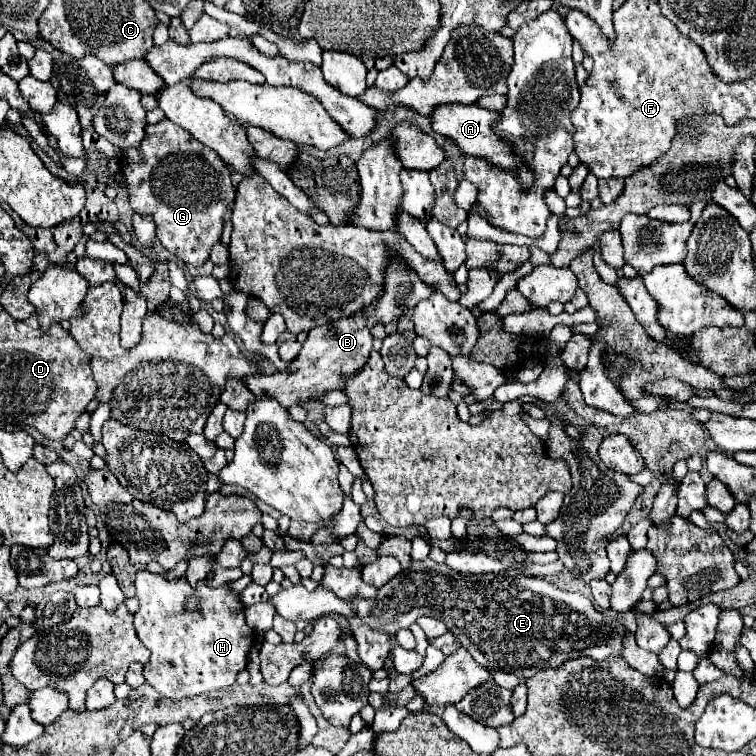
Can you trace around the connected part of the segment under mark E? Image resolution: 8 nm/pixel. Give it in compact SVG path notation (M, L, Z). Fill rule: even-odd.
M433 560L425 562L411 562L407 570L401 570L395 578L391 578L373 600L353 598L353 602L341 602L331 590L325 586L317 586L315 592L307 592L305 586L291 586L289 590L281 590L279 594L271 596L269 602L275 606L275 612L285 620L315 620L329 614L339 616L359 616L363 622L373 626L375 630L385 630L387 634L395 634L401 628L409 628L411 622L419 620L421 616L443 618L449 632L459 640L459 644L487 670L503 670L515 672L519 678L529 678L539 670L557 668L569 658L577 656L591 656L595 660L607 658L609 654L621 654L621 638L625 628L617 624L613 618L603 616L599 610L593 608L587 596L577 592L565 592L557 586L545 582L543 578L521 576L521 574L461 574L451 570L447 564L437 564ZM553 608L559 608L559 614L553 614Z

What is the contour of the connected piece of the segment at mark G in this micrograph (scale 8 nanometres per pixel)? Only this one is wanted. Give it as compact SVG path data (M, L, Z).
M163 120L145 126L141 146L123 150L121 172L127 182L131 208L155 222L161 246L187 266L201 266L209 258L211 246L221 238L223 212L235 200L225 162L187 130Z

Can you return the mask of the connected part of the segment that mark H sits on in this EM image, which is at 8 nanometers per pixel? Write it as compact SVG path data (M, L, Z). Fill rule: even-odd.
M145 570L137 572L135 588L139 598L135 632L151 650L149 662L143 666L143 676L161 696L181 700L235 682L235 676L247 664L247 652L253 644L253 630L245 622L245 608L239 594L229 592L227 584L211 588L205 580L199 580L197 586L191 586L185 578L167 582L165 576ZM191 596L201 600L201 608L195 612L185 608Z

